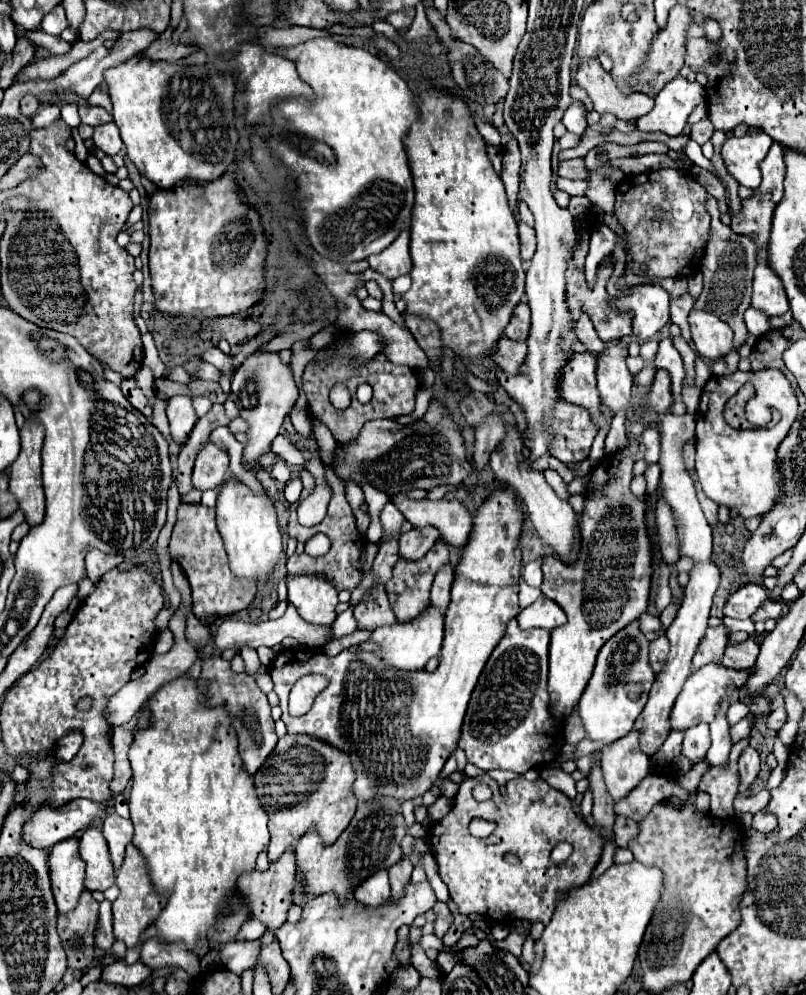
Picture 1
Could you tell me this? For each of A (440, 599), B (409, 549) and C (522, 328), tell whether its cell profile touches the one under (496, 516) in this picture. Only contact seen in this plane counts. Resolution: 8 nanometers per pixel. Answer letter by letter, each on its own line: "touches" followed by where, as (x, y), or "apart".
A: touches (450, 590)
B: apart
C: apart

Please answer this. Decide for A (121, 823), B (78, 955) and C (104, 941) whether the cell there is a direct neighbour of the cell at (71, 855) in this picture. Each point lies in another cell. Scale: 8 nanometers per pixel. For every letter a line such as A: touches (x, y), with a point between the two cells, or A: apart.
A: apart
B: touches (75, 906)
C: apart

